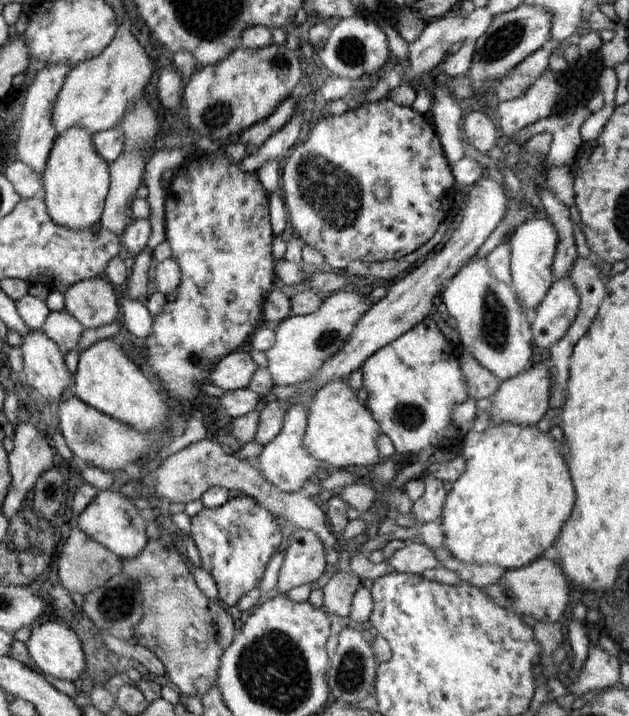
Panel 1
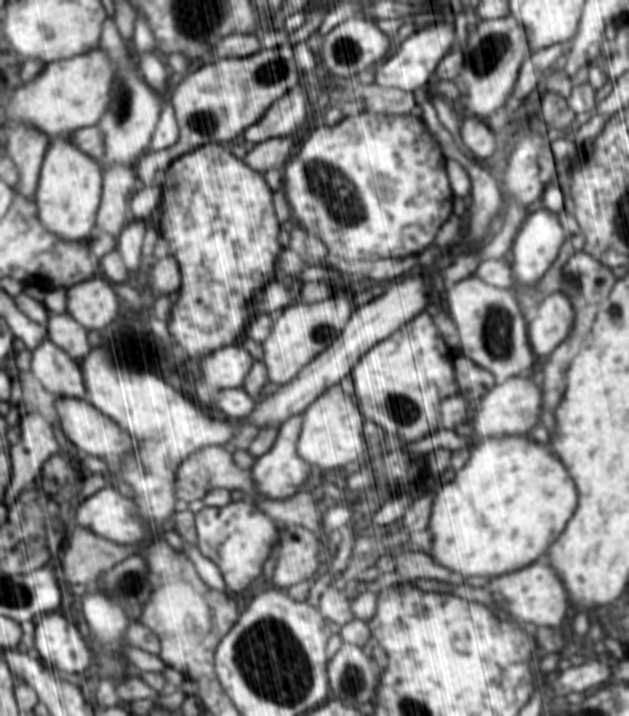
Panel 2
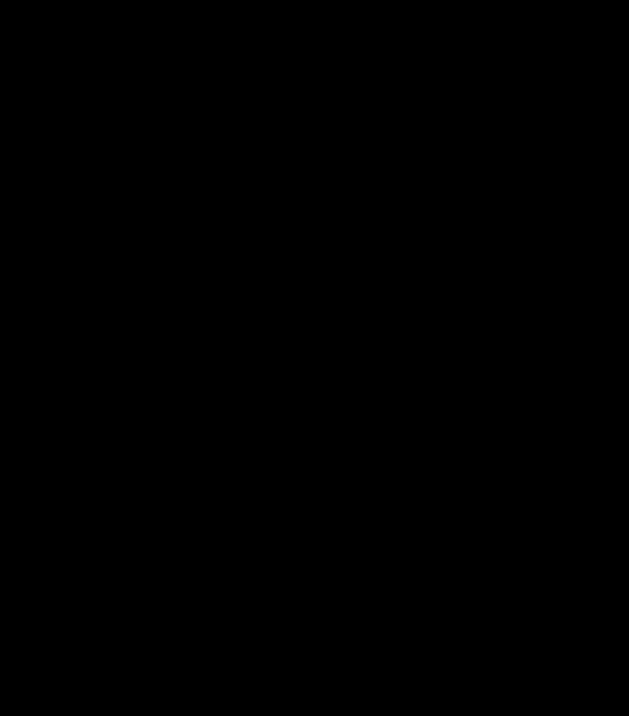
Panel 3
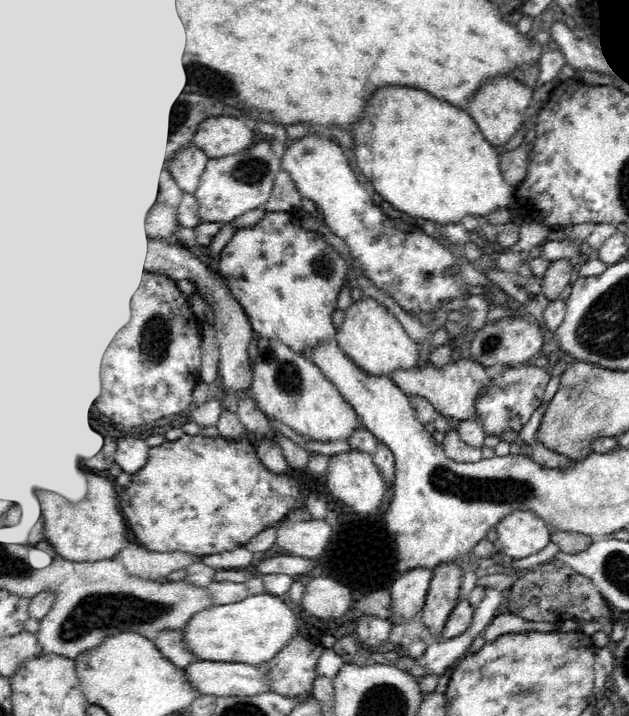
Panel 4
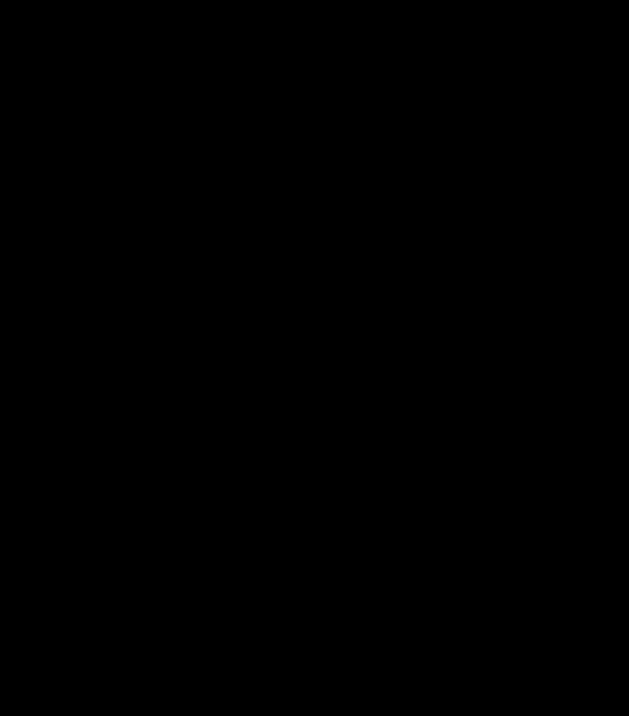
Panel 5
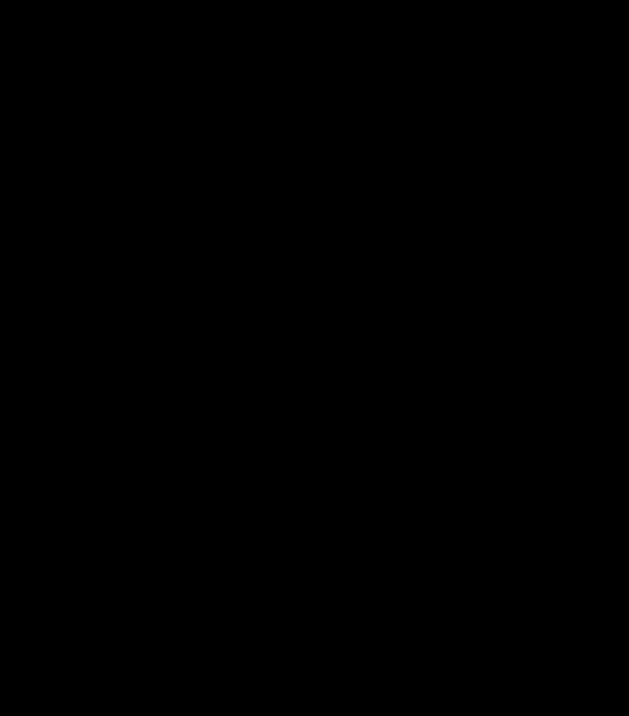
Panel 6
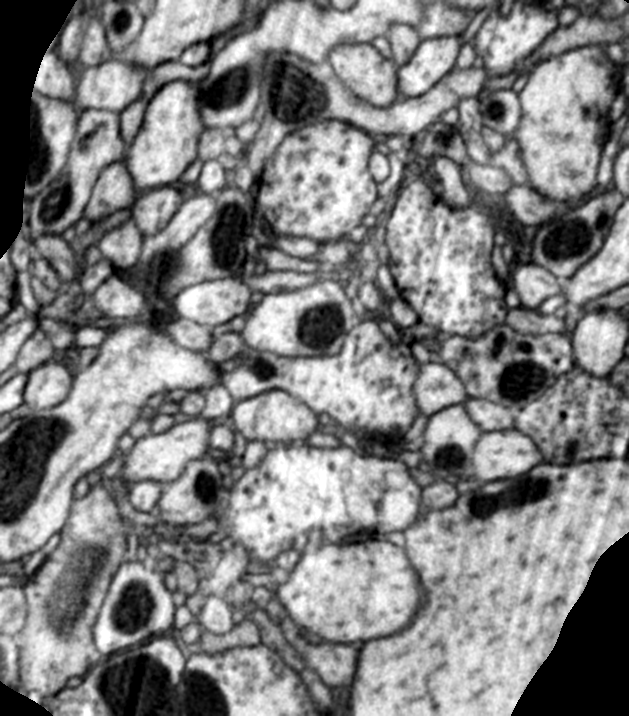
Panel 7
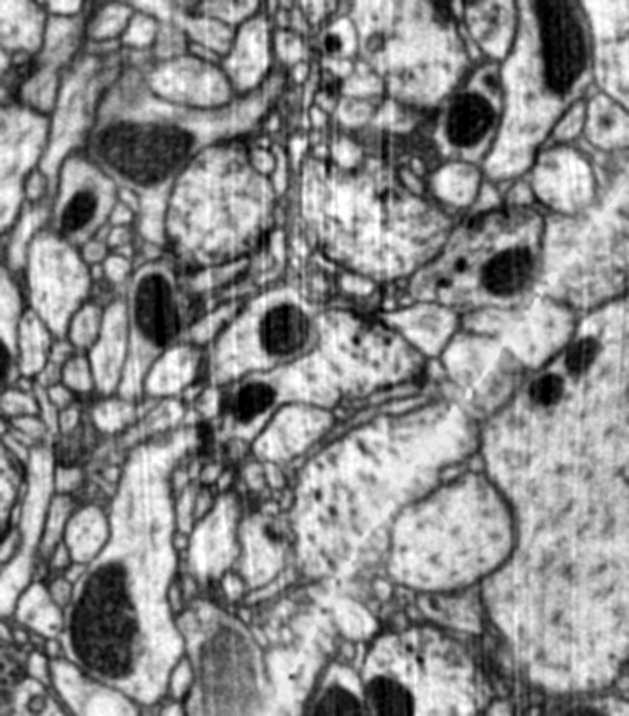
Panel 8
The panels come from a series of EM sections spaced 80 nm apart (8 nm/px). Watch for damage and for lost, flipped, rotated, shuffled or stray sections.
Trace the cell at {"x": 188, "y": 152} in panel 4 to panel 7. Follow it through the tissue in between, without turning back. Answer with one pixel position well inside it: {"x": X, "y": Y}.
{"x": 491, "y": 417}

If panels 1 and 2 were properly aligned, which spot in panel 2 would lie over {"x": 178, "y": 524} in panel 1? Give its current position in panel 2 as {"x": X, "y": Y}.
{"x": 182, "y": 519}

